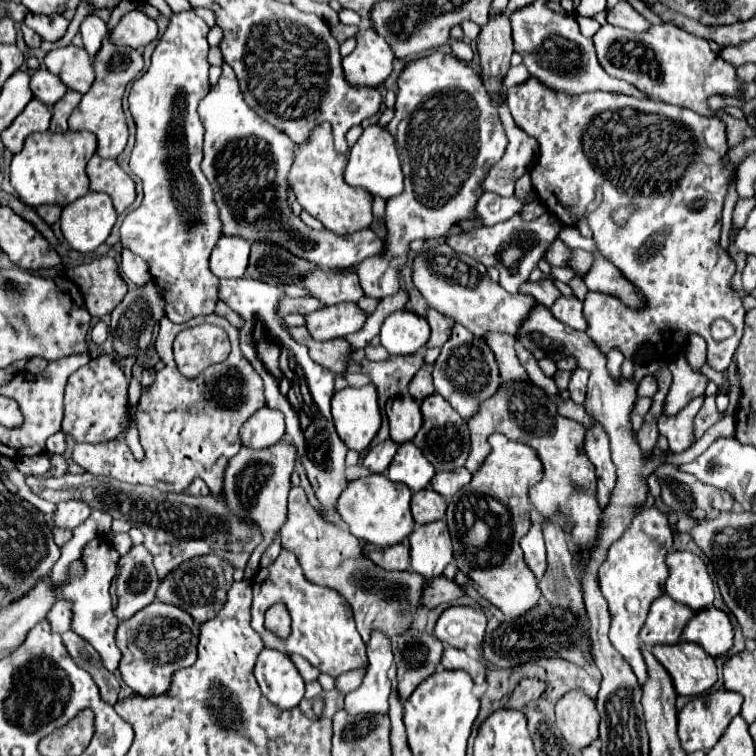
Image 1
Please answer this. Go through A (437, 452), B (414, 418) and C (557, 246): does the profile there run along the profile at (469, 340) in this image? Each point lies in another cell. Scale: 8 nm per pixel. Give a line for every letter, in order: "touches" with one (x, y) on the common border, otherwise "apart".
A: touches (451, 405)
B: apart
C: apart

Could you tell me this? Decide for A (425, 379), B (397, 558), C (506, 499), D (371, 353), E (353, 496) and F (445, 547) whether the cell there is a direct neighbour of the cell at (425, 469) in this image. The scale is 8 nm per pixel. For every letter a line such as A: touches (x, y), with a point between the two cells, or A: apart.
A: apart
B: apart
C: apart
D: apart
E: touches (399, 482)
F: apart

